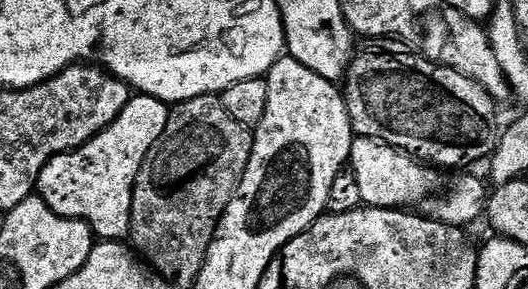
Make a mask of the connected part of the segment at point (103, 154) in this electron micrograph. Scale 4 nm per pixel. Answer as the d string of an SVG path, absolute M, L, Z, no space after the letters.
M134 94L129 103L115 117L109 127L104 127L91 141L84 143L76 151L56 155L41 171L35 188L36 194L50 209L62 219L82 219L89 224L94 236L101 241L121 241L129 234L129 222L133 212L133 186L139 177L139 169L147 153L163 137L163 129L171 114L170 104L150 95Z

